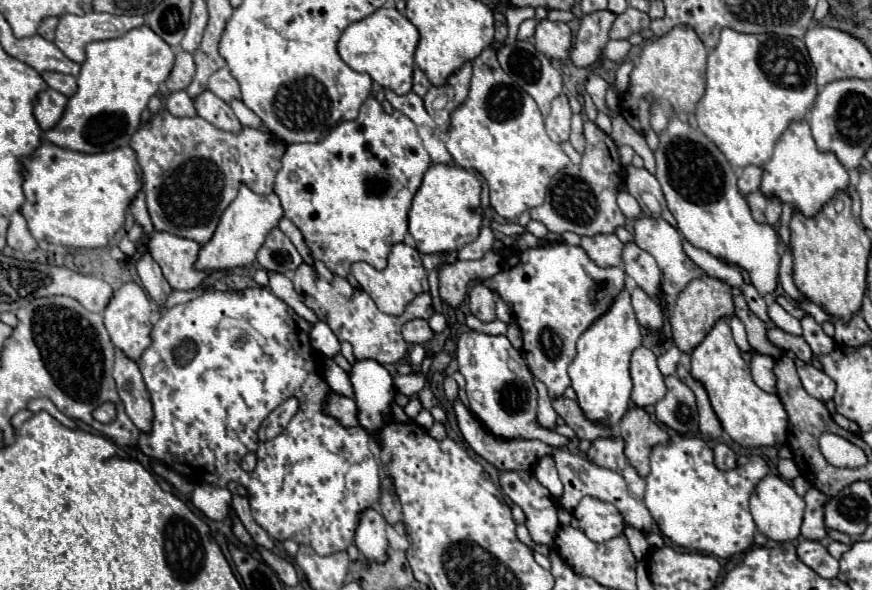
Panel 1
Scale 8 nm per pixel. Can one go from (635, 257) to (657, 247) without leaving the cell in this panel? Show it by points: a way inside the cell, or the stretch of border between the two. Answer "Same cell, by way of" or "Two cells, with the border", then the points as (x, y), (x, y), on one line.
Two cells, with the border (633, 242), (640, 249), (650, 253), (656, 260), (661, 271), (663, 294)

